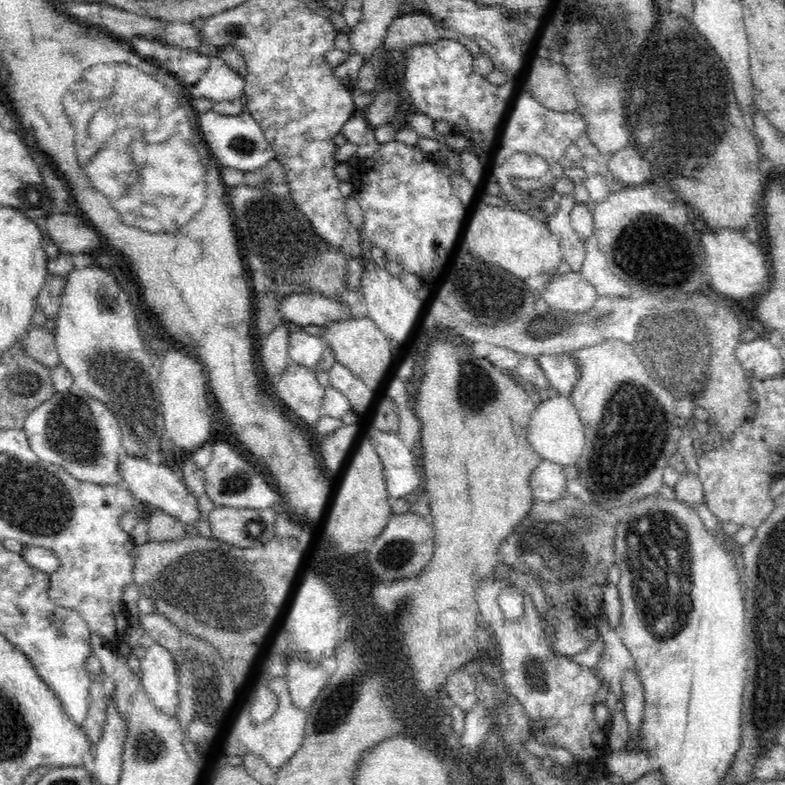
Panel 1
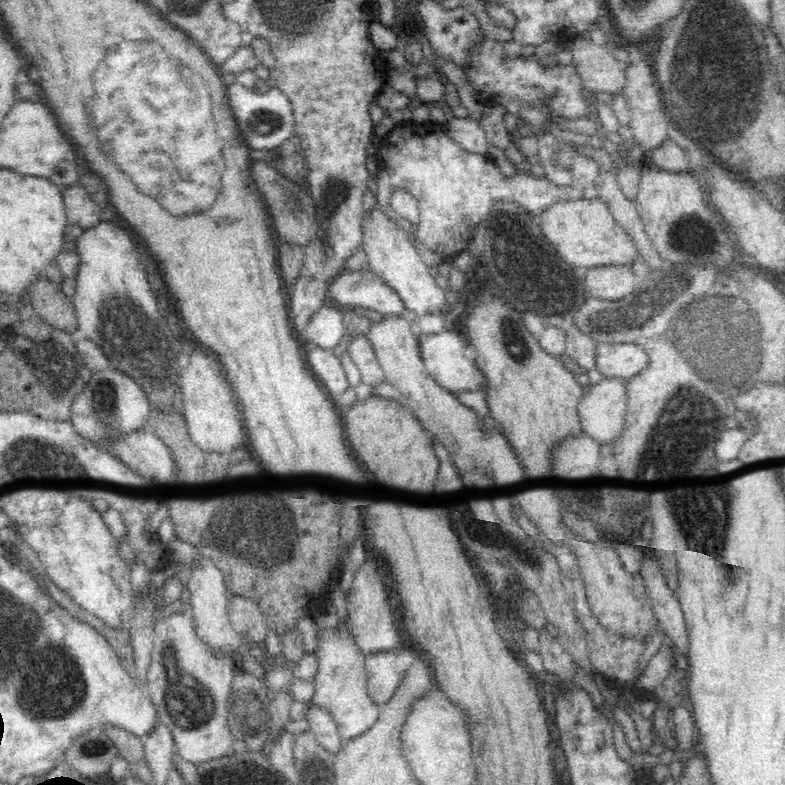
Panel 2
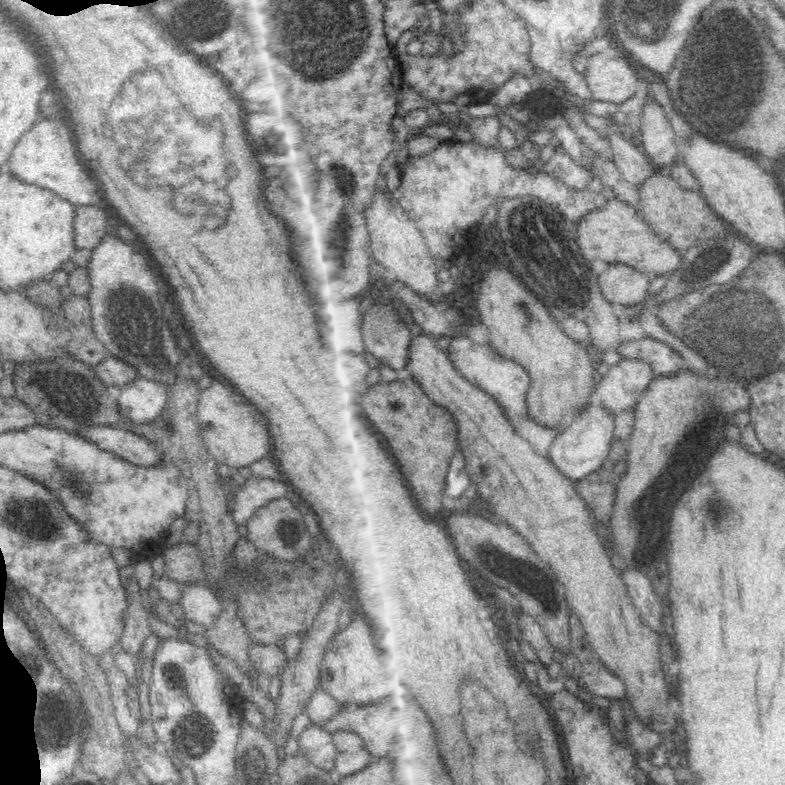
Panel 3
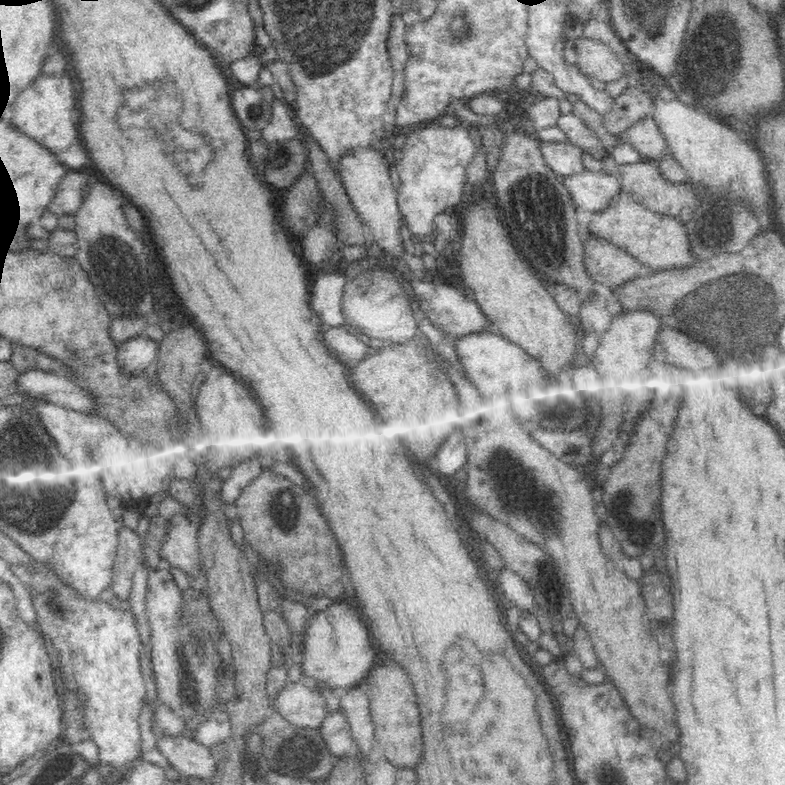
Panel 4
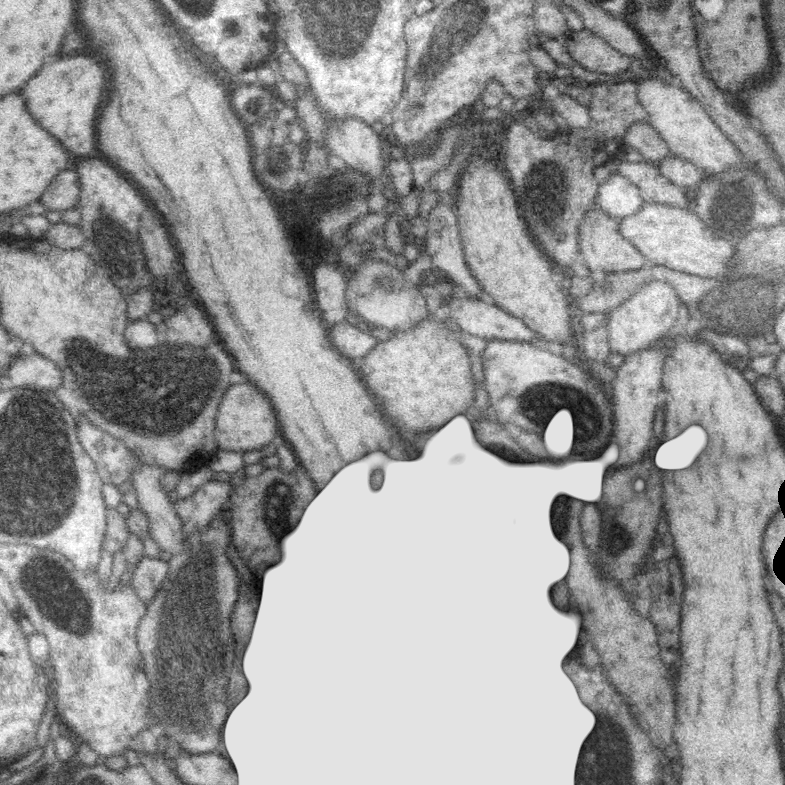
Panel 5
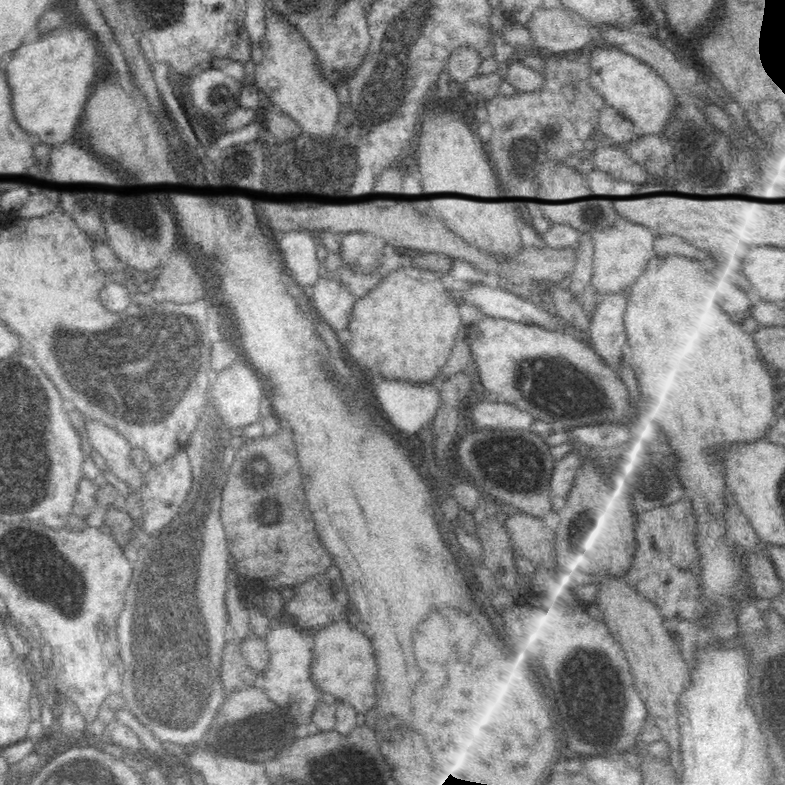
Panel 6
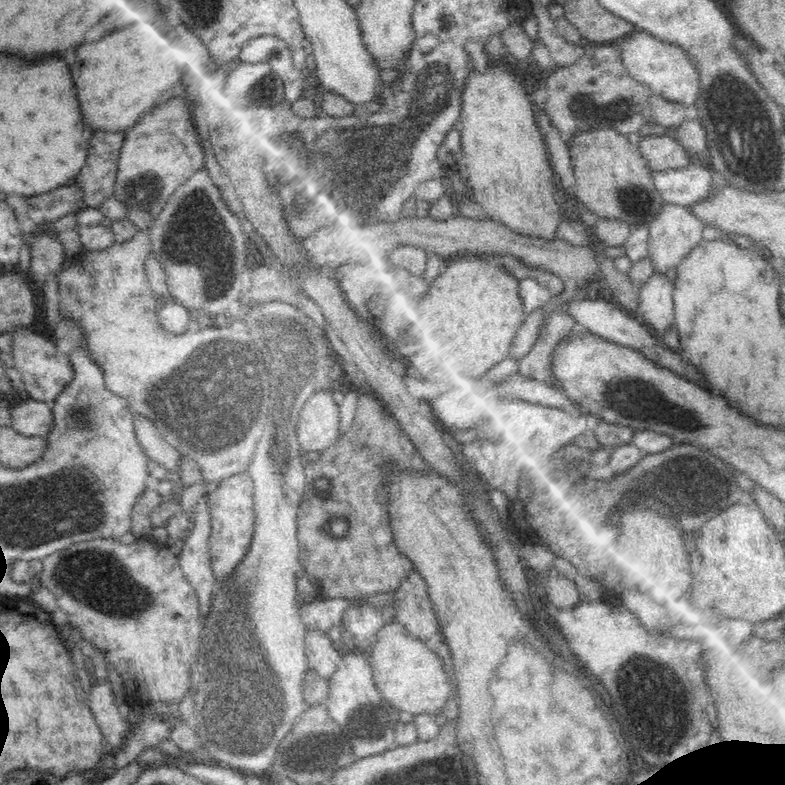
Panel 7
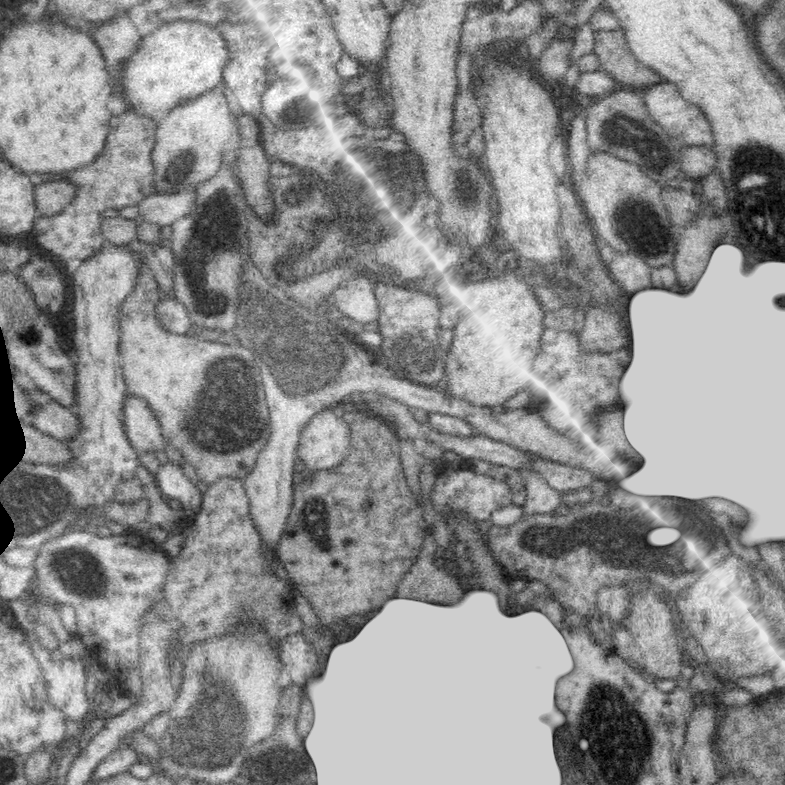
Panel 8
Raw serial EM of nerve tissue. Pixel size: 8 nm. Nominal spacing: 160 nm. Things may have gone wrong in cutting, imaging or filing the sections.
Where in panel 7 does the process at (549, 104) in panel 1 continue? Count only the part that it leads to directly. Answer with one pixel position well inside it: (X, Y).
(582, 9)

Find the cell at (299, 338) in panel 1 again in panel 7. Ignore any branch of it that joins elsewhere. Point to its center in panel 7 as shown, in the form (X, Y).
(359, 283)

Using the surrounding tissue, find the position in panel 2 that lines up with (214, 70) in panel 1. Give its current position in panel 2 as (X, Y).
(240, 48)

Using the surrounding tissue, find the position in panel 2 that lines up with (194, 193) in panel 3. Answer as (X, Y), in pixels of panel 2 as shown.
(178, 169)

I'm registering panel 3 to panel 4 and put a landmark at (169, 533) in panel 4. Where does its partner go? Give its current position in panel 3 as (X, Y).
(174, 563)

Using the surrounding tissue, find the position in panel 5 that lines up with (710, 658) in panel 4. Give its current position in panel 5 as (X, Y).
(705, 659)

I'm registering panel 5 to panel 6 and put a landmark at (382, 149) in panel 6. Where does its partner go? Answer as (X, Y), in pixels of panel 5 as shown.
(412, 159)

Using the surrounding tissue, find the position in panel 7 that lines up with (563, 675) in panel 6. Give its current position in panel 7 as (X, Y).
(632, 697)

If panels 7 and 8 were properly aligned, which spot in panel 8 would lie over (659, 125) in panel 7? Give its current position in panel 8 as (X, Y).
(686, 179)

